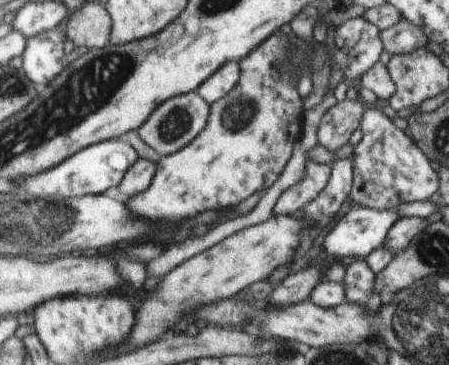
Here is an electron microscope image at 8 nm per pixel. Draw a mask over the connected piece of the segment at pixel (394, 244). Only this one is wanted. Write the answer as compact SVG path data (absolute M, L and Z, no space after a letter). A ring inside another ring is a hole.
M404 217L392 226L383 240L383 248L389 250L393 257L407 250L407 246L418 237L425 228L430 226L429 220L418 217Z

